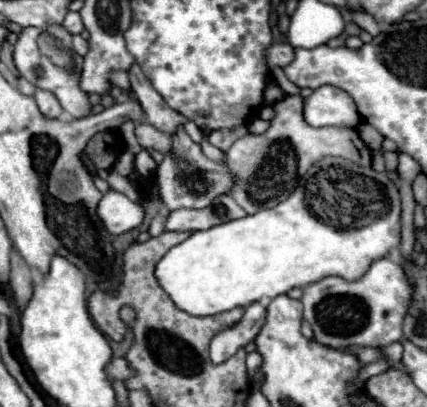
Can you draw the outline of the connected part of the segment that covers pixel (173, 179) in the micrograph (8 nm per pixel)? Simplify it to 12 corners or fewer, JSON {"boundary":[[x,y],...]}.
{"boundary":[[184,126],[156,168],[162,206],[208,208],[234,174]]}

